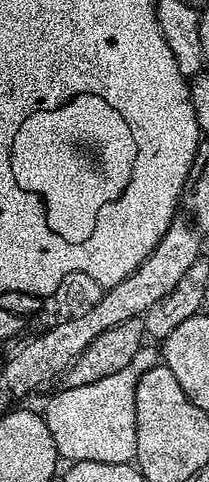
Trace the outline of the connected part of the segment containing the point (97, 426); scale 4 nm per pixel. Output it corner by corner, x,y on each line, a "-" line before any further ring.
146,343
130,359
130,367
118,371
118,375
106,375
106,379
98,379
98,383
86,383
86,387
73,389
61,388
42,409
45,423
50,427
50,435
56,444
57,454
65,457
65,462
97,461
98,463
129,463
136,455
136,388
140,374
158,363
158,349
155,344

